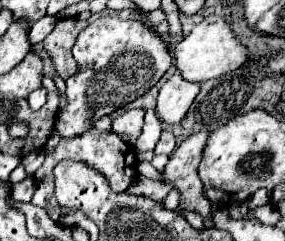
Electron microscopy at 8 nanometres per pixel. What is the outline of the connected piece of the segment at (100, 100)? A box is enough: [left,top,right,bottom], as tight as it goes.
[56,17,172,139]

